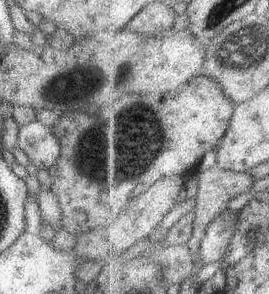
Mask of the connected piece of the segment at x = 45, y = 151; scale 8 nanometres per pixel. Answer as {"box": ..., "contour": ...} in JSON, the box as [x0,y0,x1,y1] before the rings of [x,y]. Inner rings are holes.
{"box":[16,120,59,169],"contour":[[[35,120],[19,125],[16,138],[18,155],[25,155],[36,169],[47,169],[59,157],[59,144],[53,132]]]}

